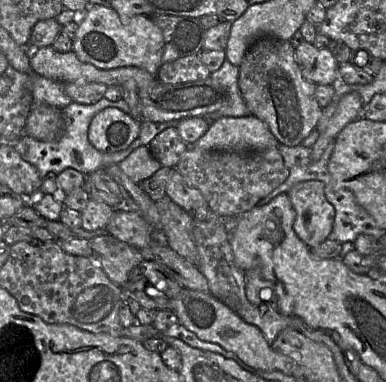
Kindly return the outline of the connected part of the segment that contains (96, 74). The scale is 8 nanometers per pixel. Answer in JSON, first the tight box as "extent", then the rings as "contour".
{"extent":[30,46,157,90],"contour":[[[53,46],[33,49],[31,52],[30,63],[33,72],[61,83],[103,83],[109,87],[112,85],[121,86],[124,82],[132,79],[135,81],[138,90],[150,90],[153,87],[153,82],[157,79],[156,76],[150,74],[146,70],[135,66],[114,68],[110,70],[99,69],[90,63],[82,62],[74,51],[62,53],[55,50]]]}

